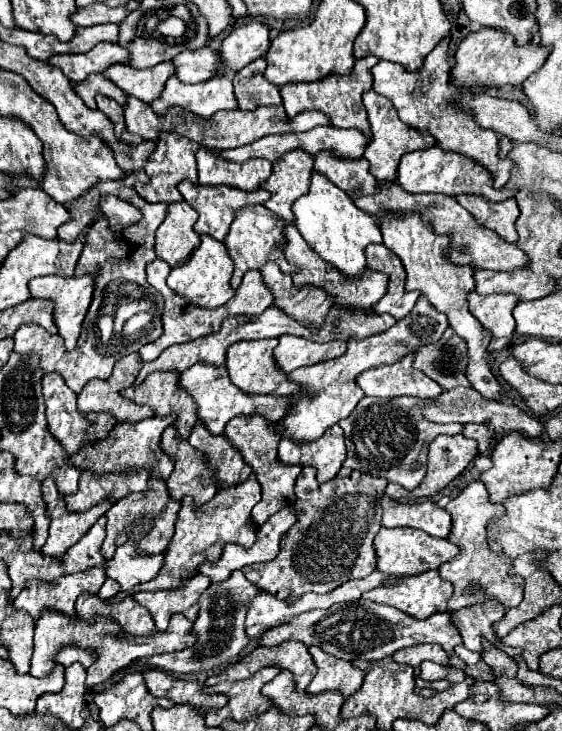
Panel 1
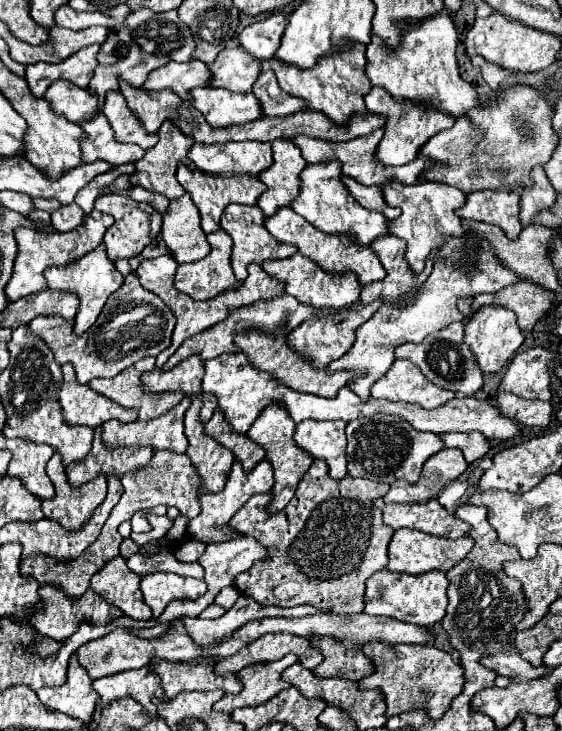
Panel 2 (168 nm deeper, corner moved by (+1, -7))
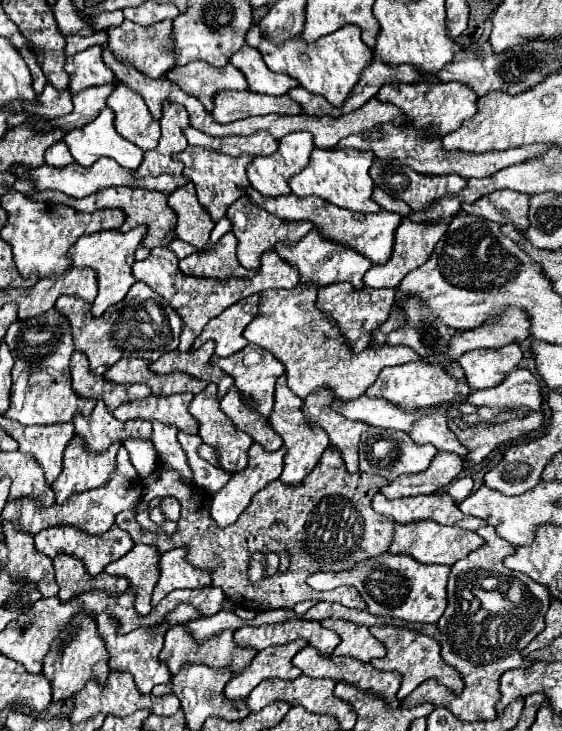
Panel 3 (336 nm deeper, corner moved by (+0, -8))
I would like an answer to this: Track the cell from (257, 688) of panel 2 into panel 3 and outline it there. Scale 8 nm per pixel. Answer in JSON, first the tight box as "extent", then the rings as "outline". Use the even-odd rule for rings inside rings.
{"extent":[226,640,306,698],"outline":[[[294,640],[292,644],[272,646],[266,650],[260,650],[254,660],[250,662],[244,672],[232,676],[226,684],[226,696],[228,698],[242,698],[248,696],[262,680],[266,678],[282,678],[282,680],[294,680],[302,672],[292,664],[292,658],[306,646],[306,640]]]}

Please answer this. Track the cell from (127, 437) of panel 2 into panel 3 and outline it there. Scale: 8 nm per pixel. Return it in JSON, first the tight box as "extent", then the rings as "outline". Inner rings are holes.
{"extent":[112,394,198,434],"outline":[[[150,394],[144,400],[134,400],[128,404],[120,404],[116,412],[112,412],[118,420],[160,420],[166,424],[176,424],[178,430],[188,434],[198,434],[198,420],[188,412],[188,404],[194,398],[194,394],[172,394],[172,396],[154,396]]]}

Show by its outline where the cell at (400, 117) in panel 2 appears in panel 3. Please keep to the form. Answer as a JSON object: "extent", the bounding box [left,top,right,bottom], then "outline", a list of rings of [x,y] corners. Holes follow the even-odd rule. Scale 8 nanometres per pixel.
{"extent":[378,82,478,136],"outline":[[[396,82],[396,84],[384,84],[384,88],[380,88],[378,98],[382,102],[390,102],[394,106],[398,106],[406,118],[410,126],[416,128],[426,128],[438,136],[444,136],[452,130],[456,130],[464,120],[472,118],[476,114],[476,100],[478,94],[458,82],[446,82],[446,84],[428,84],[428,82],[420,82],[420,84],[404,84],[404,82]]]}

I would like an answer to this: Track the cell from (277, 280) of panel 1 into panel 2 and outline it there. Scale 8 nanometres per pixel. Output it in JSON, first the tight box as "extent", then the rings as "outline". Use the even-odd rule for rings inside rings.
{"extent":[261,253,359,309],"outline":[[[295,253],[289,259],[267,261],[261,267],[267,275],[285,283],[285,293],[299,299],[301,303],[315,305],[315,307],[335,307],[335,309],[359,303],[359,283],[355,279],[355,275],[329,275],[323,269],[319,269],[313,261],[309,261],[307,257],[303,257],[299,253]]]}

